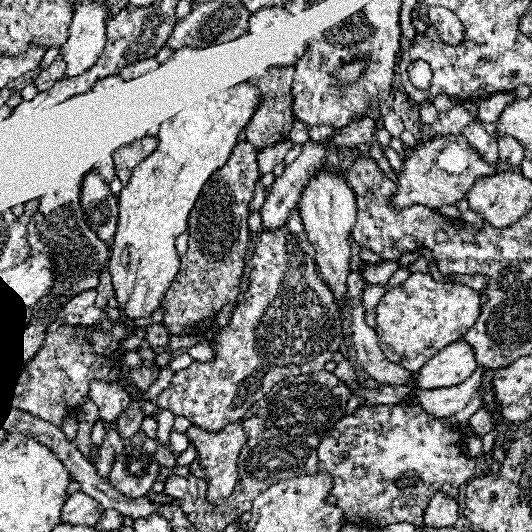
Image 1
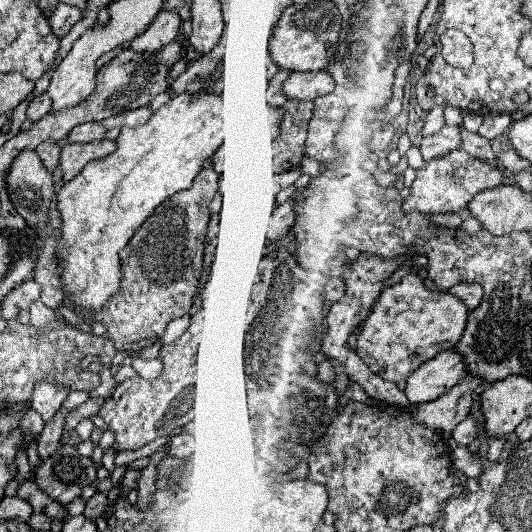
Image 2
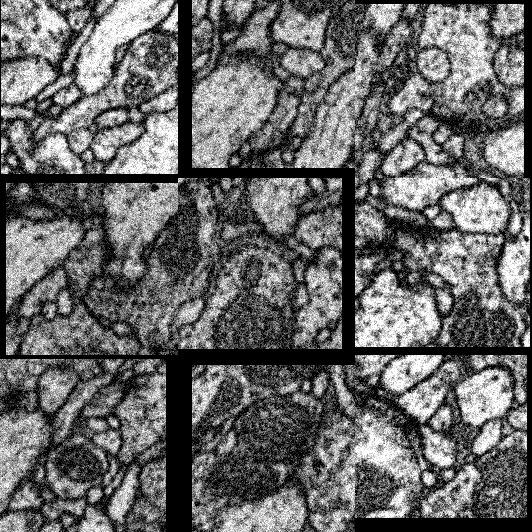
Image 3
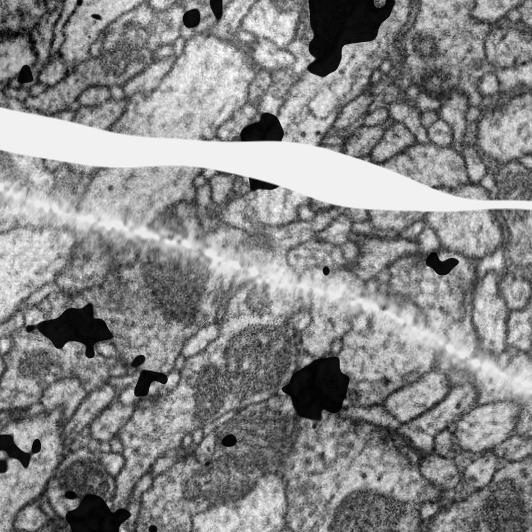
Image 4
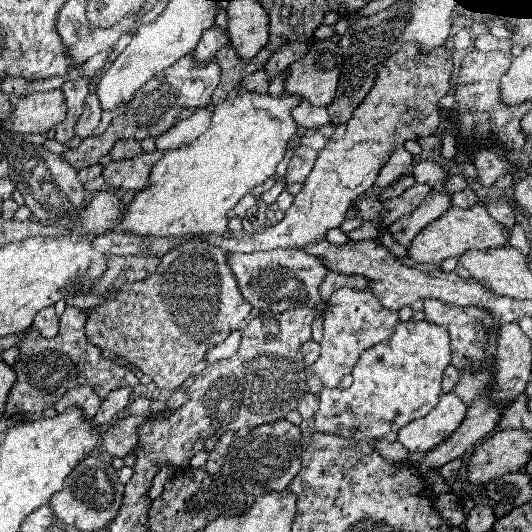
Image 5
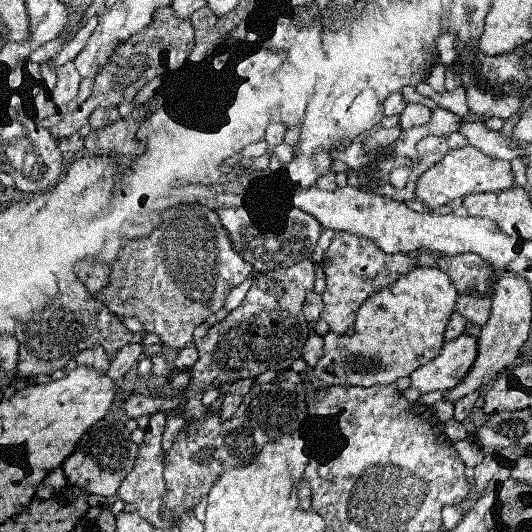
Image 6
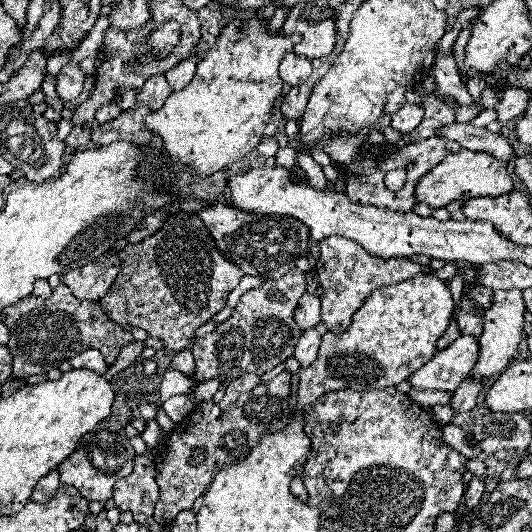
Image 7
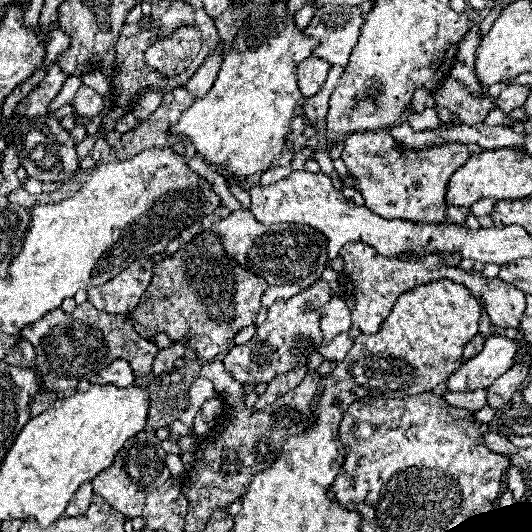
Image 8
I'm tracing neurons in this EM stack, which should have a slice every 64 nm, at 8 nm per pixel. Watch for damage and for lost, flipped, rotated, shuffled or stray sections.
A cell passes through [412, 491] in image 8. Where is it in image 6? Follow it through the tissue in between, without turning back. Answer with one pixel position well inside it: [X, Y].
[381, 469]

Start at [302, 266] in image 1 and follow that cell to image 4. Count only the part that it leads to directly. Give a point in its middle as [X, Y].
[255, 354]

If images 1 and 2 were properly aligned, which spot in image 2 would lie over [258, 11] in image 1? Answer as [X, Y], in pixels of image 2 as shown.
[287, 69]

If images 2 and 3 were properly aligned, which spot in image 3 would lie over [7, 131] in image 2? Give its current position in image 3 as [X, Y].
[36, 120]

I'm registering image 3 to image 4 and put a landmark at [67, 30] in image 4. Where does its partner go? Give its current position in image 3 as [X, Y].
[85, 50]

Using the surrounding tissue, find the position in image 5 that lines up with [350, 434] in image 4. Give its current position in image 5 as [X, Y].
[356, 466]

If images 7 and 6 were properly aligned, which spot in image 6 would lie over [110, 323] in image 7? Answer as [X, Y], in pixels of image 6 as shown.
[116, 319]

